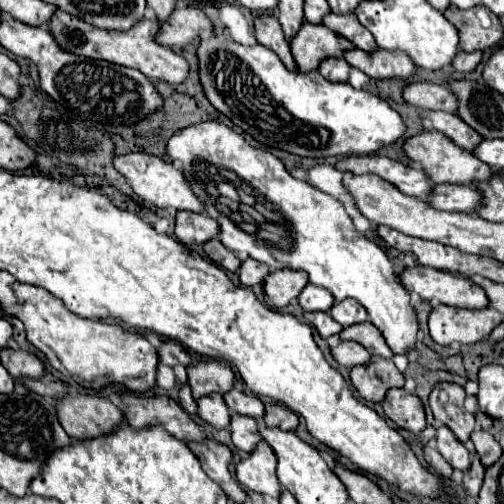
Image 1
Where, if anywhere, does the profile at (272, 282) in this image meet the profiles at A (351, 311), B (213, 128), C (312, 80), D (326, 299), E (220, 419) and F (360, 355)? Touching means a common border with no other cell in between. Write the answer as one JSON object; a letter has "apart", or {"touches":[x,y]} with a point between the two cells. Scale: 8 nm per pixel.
{"A":"apart","B":{"touches":[294,269]},"C":"apart","D":{"touches":[302,290]},"E":"apart","F":"apart"}

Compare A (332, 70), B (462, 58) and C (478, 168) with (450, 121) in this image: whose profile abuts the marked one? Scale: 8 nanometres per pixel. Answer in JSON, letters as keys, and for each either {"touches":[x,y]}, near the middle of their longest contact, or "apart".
{"A":"apart","B":"apart","C":{"touches":[451,140]}}

